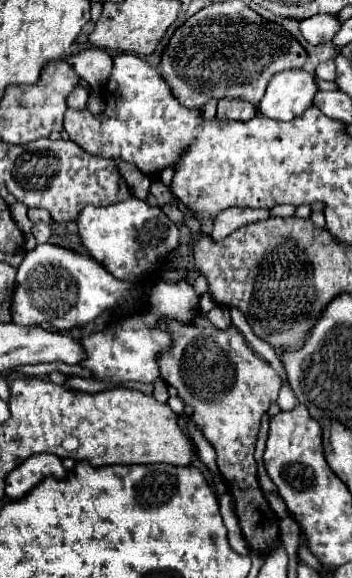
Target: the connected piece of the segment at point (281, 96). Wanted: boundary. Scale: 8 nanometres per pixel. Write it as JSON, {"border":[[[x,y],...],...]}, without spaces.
{"border":[[[284,70],[274,76],[258,106],[258,112],[274,120],[294,120],[308,110],[318,92],[316,76],[306,70]]]}

